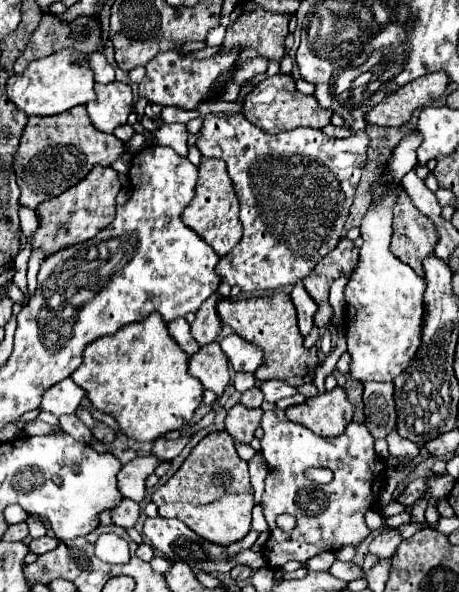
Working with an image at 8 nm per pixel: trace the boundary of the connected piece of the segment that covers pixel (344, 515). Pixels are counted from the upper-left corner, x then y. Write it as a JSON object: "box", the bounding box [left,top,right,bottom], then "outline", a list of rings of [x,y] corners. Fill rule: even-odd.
{"box":[261,411,385,567],"outline":[[[275,411],[263,413],[261,427],[265,431],[261,437],[261,453],[269,465],[261,501],[263,515],[271,529],[271,537],[263,549],[267,563],[271,567],[281,567],[293,559],[305,563],[321,551],[337,551],[345,545],[357,547],[371,533],[363,515],[375,507],[385,477],[385,463],[381,457],[377,459],[367,427],[349,423],[347,431],[339,437],[319,437],[303,425],[279,421]],[[309,467],[327,467],[335,477],[327,485],[313,483],[303,473]],[[281,513],[289,513],[297,519],[297,527],[291,533],[275,525],[275,517]]]}

